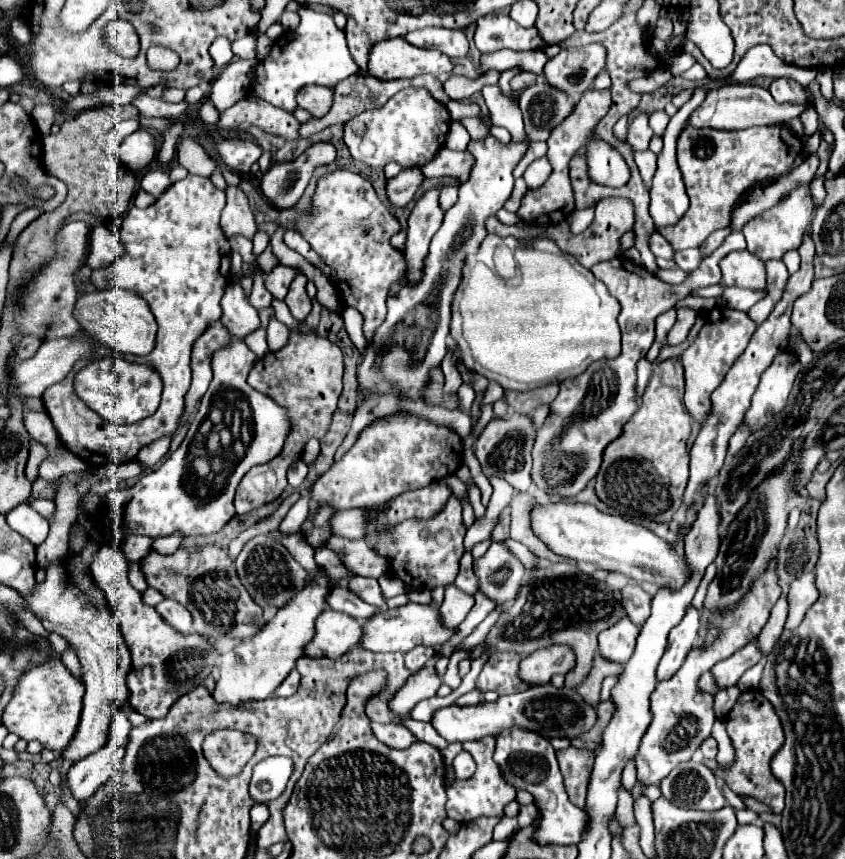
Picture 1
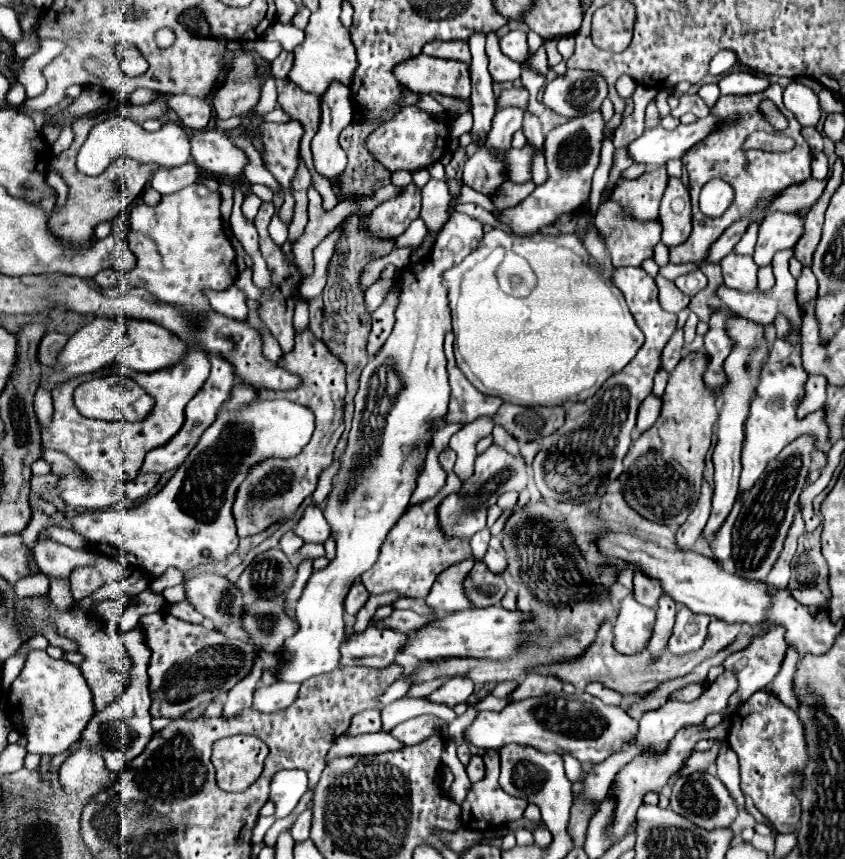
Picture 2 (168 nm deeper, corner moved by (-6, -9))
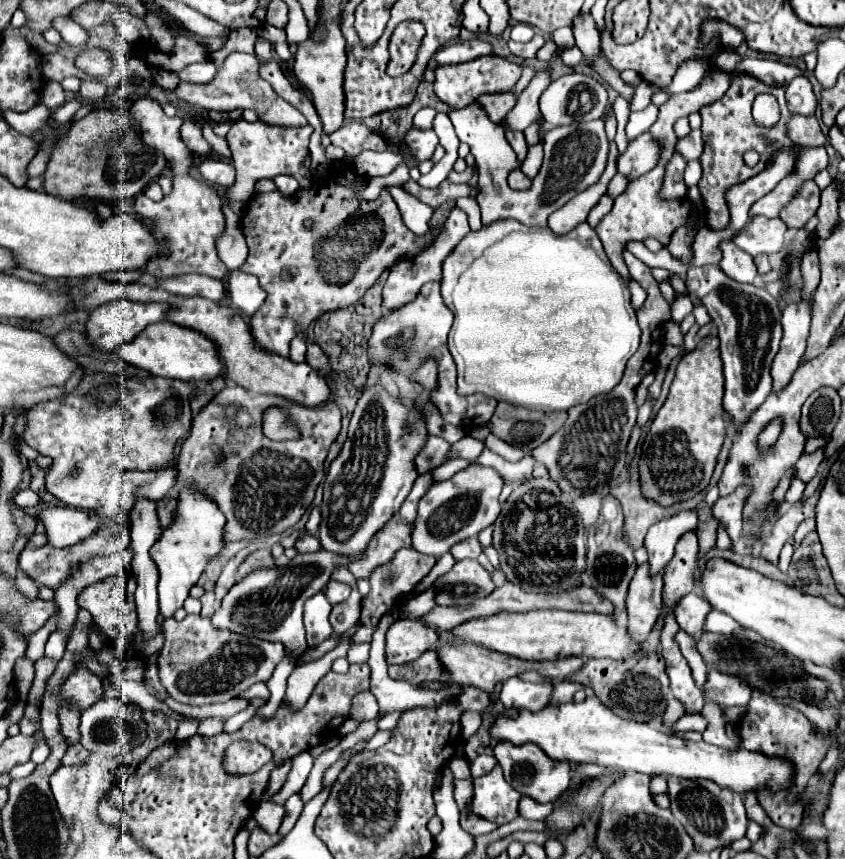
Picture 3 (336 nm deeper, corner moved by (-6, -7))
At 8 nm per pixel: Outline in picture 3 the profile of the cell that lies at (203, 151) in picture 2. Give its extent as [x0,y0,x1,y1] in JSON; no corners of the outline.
[180,121,214,159]

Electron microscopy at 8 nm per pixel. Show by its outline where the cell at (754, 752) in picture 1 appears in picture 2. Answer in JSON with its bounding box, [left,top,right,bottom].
[728,691,810,833]

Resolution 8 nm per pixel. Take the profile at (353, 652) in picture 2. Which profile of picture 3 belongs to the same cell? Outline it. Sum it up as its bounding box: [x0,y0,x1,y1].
[386,619,438,665]

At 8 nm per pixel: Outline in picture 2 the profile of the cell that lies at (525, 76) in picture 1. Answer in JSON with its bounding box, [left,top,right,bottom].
[496,87,528,109]

